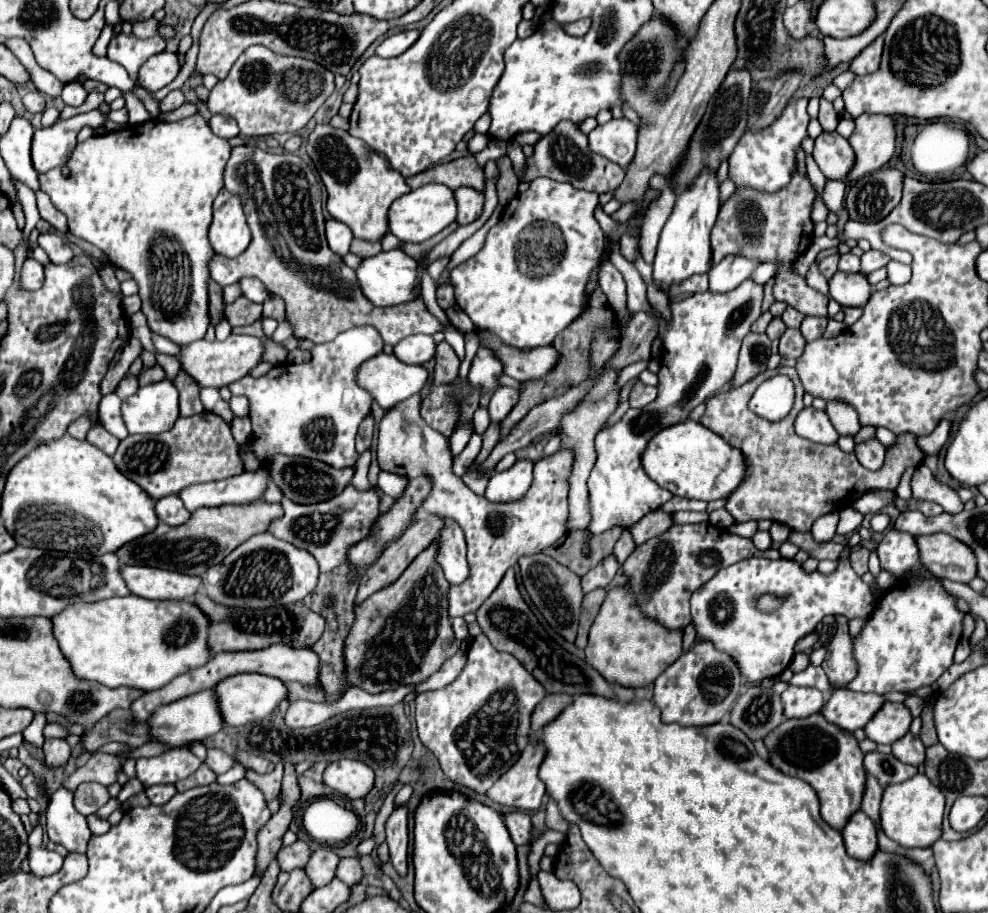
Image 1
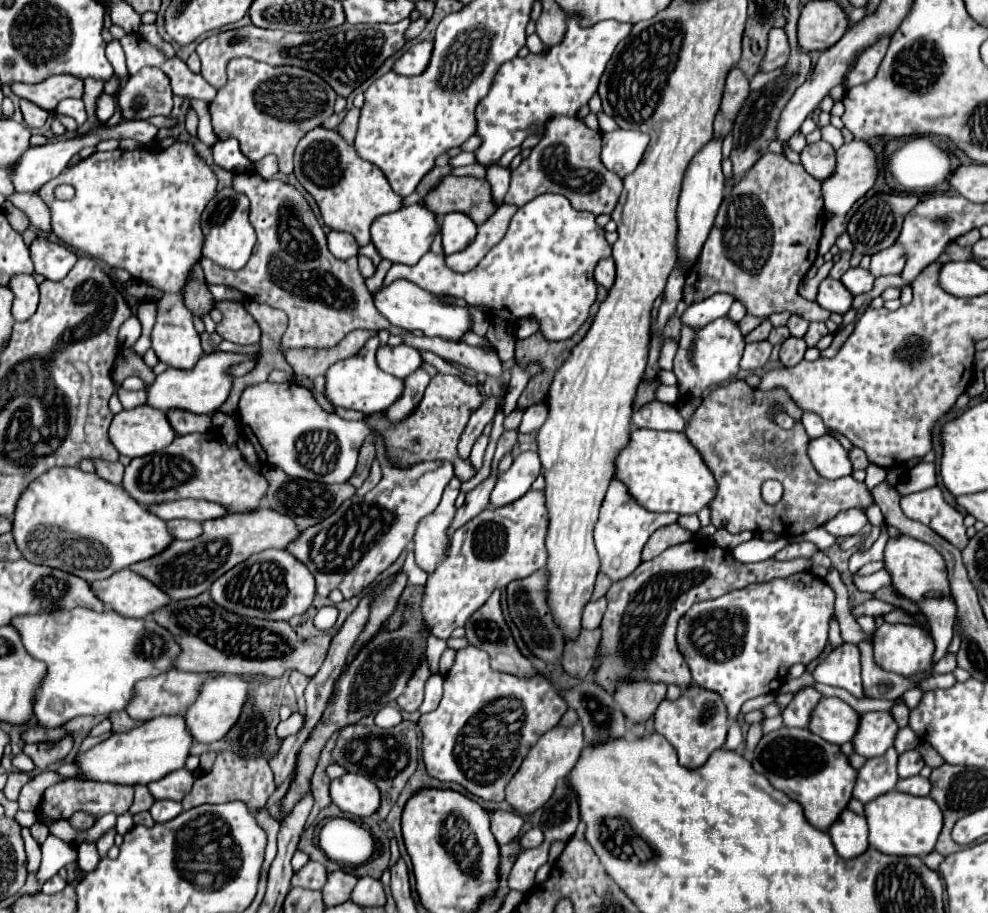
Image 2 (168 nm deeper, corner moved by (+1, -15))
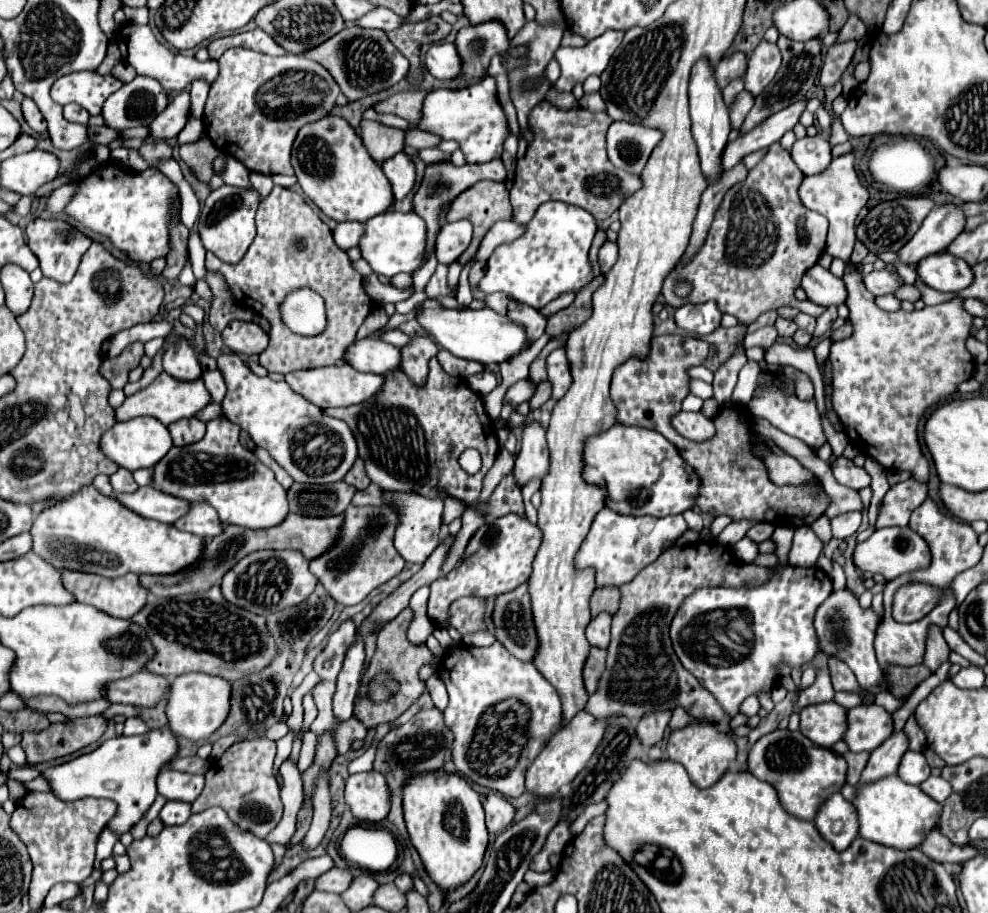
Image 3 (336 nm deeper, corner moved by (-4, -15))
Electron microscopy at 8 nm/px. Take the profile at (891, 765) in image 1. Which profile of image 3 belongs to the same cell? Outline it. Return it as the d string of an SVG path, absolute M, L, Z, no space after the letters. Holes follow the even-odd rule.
M928 777L926 783L920 785L920 789L938 803L944 803L948 799L948 795L952 793L952 787L942 777Z

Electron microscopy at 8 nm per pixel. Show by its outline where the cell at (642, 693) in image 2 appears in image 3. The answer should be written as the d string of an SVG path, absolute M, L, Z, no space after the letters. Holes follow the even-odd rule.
M664 711L664 713L656 713L656 715L646 715L644 719L640 719L636 731L638 731L638 739L644 747L652 747L658 745L664 739L664 731L668 727L672 713Z

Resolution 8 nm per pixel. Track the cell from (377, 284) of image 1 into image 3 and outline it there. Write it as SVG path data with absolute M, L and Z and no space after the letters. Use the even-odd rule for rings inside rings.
M426 299L420 305L418 321L422 329L426 329L428 335L434 337L434 341L440 347L448 349L452 355L460 359L480 361L484 365L508 361L532 345L522 325L514 323L508 315L498 315L496 311L490 311L490 309L454 311L454 309L446 309L436 299Z

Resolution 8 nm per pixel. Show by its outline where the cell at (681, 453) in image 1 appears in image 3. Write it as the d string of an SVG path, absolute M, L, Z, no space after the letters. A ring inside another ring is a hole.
M612 425L600 435L584 441L584 481L606 489L606 507L620 515L678 515L694 507L700 479L692 475L692 467L680 459L680 453L658 431Z

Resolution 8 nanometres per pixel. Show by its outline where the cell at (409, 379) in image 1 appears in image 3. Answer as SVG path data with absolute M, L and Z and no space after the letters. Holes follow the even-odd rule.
M342 363L342 365L332 365L332 367L292 371L292 373L288 373L284 377L284 381L290 385L292 391L296 391L298 395L302 395L304 399L308 399L310 403L314 403L316 407L328 409L328 407L348 407L348 405L362 403L364 399L370 399L372 395L376 395L380 391L384 377L376 375L376 373L352 371L352 367L348 367L346 363Z

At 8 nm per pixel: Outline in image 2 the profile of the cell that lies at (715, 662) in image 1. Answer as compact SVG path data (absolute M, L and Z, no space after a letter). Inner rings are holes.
M693 683L683 691L679 699L671 701L665 697L655 711L655 731L675 747L679 763L691 769L703 765L715 749L723 747L727 727L727 707L723 703L723 697Z

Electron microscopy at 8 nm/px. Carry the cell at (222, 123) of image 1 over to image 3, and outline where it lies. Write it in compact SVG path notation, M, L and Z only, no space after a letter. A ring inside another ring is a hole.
M228 157L228 167L224 169L224 183L226 185L232 185L232 187L240 187L240 189L252 189L250 181L248 181L248 169L238 161L238 159L232 159Z

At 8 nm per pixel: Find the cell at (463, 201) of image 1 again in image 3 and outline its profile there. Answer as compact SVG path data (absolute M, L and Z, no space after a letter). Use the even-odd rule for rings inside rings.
M468 221L446 223L436 239L436 259L442 265L452 265L470 245L472 225Z

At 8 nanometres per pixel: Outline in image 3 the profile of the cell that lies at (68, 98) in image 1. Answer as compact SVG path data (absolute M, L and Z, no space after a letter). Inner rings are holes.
M70 103L70 105L64 105L64 117L72 123L80 123L80 125L86 125L88 123L88 111L84 111L84 107L76 105L76 103Z

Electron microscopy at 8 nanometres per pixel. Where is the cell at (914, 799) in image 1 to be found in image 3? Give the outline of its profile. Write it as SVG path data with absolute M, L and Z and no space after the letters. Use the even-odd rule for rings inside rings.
M888 775L874 783L864 783L858 787L852 805L858 811L858 835L896 849L918 847L926 833L938 825L942 811L942 805L924 795L920 787L900 781L898 775Z

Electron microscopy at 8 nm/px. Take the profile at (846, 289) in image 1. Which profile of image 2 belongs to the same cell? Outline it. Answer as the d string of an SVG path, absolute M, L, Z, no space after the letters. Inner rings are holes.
M823 279L819 285L819 293L817 293L817 303L831 311L831 313L847 313L851 309L853 303L853 295L843 287L841 281L835 279Z

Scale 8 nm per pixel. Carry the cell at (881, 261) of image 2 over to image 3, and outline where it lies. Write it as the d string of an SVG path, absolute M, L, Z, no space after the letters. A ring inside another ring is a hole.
M956 203L934 207L916 235L900 249L900 259L906 263L916 263L924 255L944 251L964 231L964 225L966 215Z

